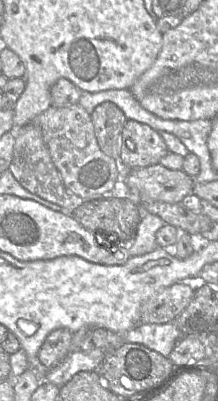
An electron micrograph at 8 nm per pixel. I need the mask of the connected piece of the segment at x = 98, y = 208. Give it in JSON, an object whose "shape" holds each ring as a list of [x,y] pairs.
{"shape":[[[116,193],[104,195],[96,199],[77,200],[72,209],[64,210],[67,210],[67,213],[71,217],[87,229],[93,235],[94,239],[96,232],[112,234],[115,245],[128,247],[134,241],[140,223],[138,206],[130,199],[118,196]]]}

